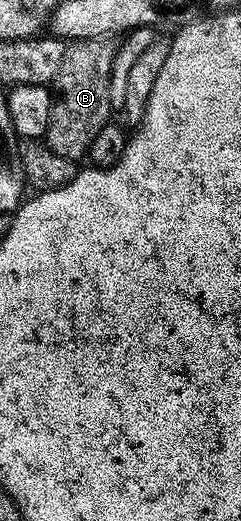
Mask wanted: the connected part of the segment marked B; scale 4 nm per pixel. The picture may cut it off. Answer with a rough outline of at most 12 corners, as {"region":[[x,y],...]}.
{"region":[[69,41],[44,142],[75,162],[111,119],[116,48]]}

